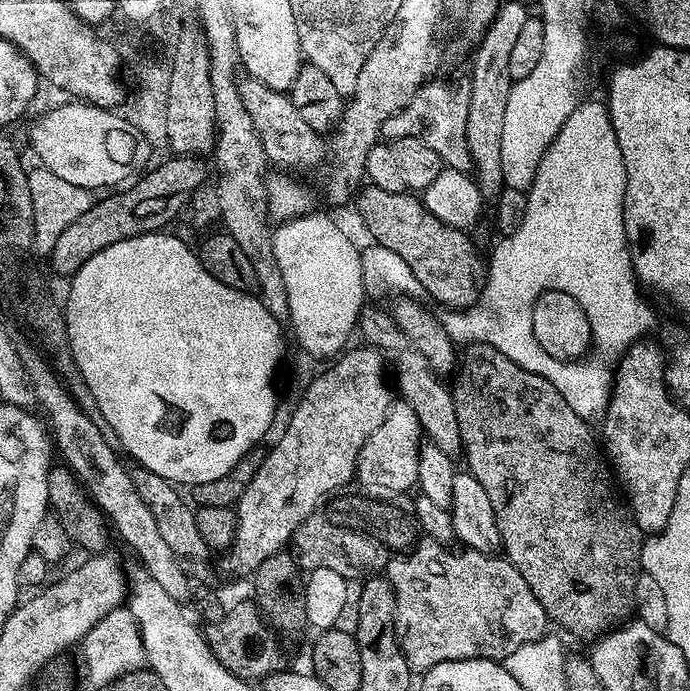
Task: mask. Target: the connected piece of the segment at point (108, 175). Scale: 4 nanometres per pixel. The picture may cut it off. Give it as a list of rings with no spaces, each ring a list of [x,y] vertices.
[[[83,102],[68,103],[72,104],[50,109],[32,128],[32,148],[43,167],[65,182],[89,190],[115,189],[149,167],[148,155],[153,155],[153,146],[134,126],[123,121],[116,110],[95,108]]]

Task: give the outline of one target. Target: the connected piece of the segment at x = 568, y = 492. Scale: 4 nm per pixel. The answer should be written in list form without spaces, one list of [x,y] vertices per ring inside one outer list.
[[[475,342],[468,349],[461,351],[458,356],[458,367],[455,369],[456,381],[451,381],[450,391],[454,402],[454,414],[458,414],[458,432],[462,445],[462,456],[468,459],[467,471],[482,484],[486,495],[493,507],[494,518],[497,520],[498,534],[502,541],[502,552],[506,559],[511,562],[526,578],[526,586],[534,590],[534,598],[542,602],[542,610],[546,610],[549,621],[576,636],[592,636],[599,638],[612,631],[613,628],[625,623],[633,615],[636,607],[634,590],[636,589],[636,578],[640,575],[640,551],[644,545],[646,536],[640,531],[636,520],[632,517],[632,510],[622,499],[617,485],[614,483],[613,473],[598,447],[598,440],[592,437],[589,421],[583,420],[570,410],[566,398],[558,394],[558,390],[546,378],[518,366],[506,354],[494,350],[489,344]]]

